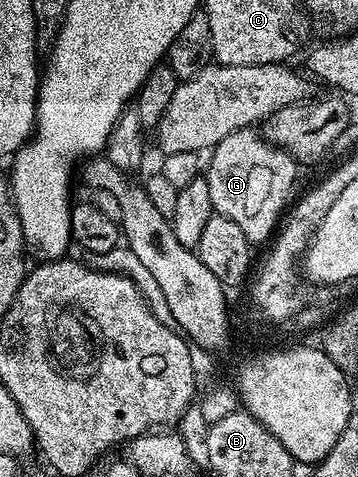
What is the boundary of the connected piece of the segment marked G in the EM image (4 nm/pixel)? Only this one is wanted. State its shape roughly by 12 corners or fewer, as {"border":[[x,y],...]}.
{"border":[[253,127],[208,157],[214,214],[268,242],[298,162]]}

